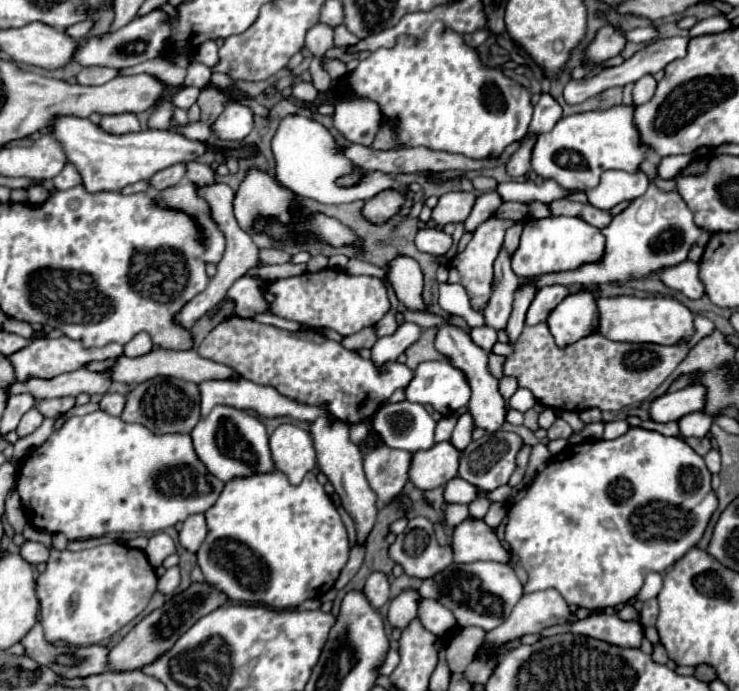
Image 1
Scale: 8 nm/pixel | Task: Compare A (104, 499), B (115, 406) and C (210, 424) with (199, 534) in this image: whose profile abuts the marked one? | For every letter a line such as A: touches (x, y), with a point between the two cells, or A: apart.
A: touches (191, 514)
B: apart
C: apart

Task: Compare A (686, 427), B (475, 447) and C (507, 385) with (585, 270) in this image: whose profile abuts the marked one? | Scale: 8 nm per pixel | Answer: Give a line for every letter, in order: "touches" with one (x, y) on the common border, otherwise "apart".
A: apart
B: apart
C: apart

